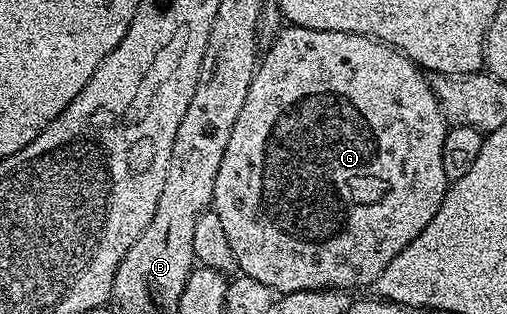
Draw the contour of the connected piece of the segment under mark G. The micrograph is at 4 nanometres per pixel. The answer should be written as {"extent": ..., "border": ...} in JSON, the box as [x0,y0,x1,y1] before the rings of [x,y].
{"extent":[211,24,450,295],"border":[[[285,24],[271,39],[268,46],[269,51],[266,54],[264,51],[263,57],[258,61],[257,71],[254,72],[251,80],[251,88],[247,88],[247,100],[243,100],[243,112],[239,112],[239,120],[235,120],[235,128],[231,128],[231,140],[227,140],[227,152],[223,152],[223,160],[219,164],[219,176],[215,176],[215,192],[211,203],[212,209],[216,210],[219,220],[223,224],[227,241],[231,243],[231,252],[235,252],[236,269],[244,277],[259,280],[259,284],[267,284],[267,288],[271,288],[278,295],[303,292],[304,290],[343,290],[349,292],[353,290],[352,286],[372,287],[376,283],[377,277],[387,268],[387,264],[391,264],[391,260],[395,260],[395,256],[399,256],[399,252],[403,252],[403,248],[407,248],[407,244],[411,244],[411,240],[415,240],[415,236],[419,236],[419,232],[423,232],[423,228],[427,228],[427,224],[431,224],[435,212],[439,212],[439,208],[443,204],[445,191],[450,185],[449,177],[443,172],[443,140],[445,139],[447,123],[439,108],[439,100],[435,96],[430,79],[426,77],[421,67],[416,66],[406,54],[402,54],[394,46],[389,46],[378,38],[368,38],[366,34],[303,28],[302,26]]]}

